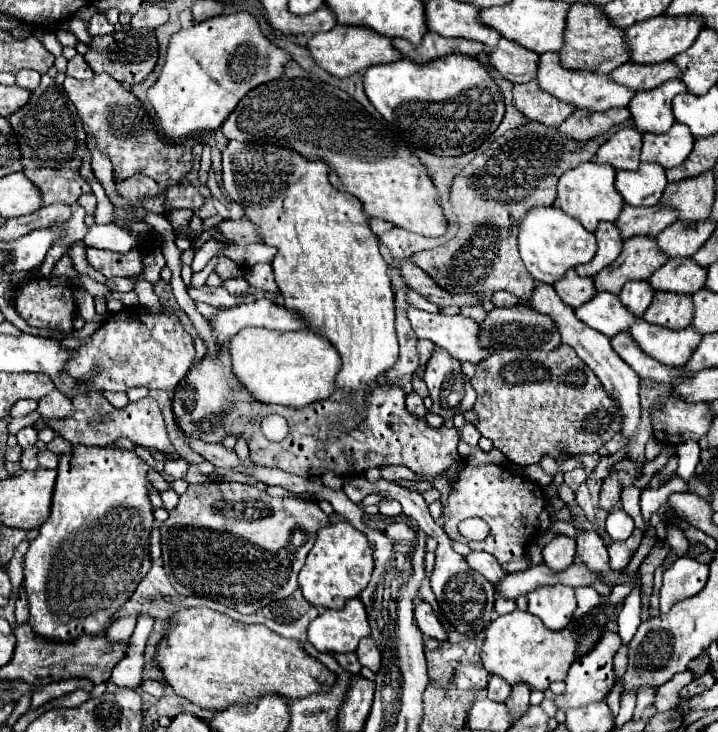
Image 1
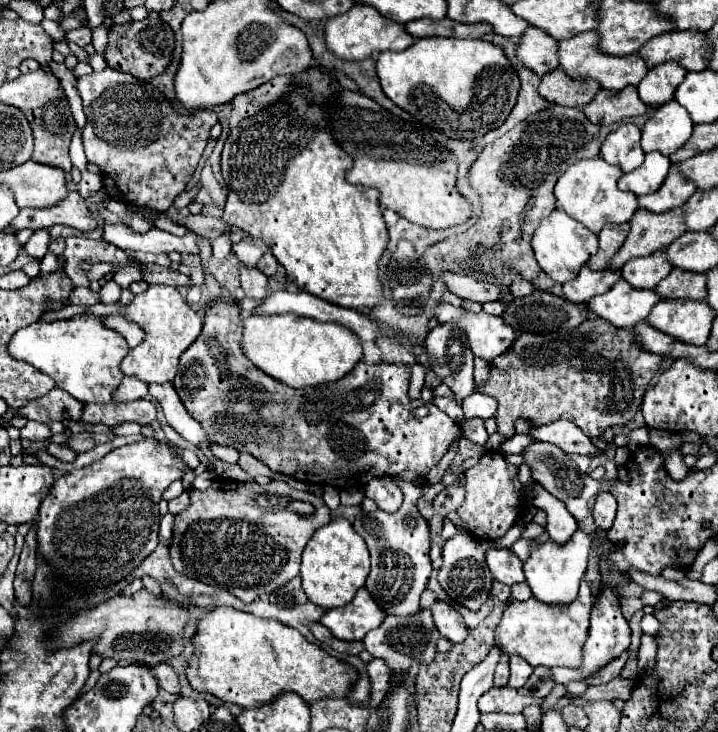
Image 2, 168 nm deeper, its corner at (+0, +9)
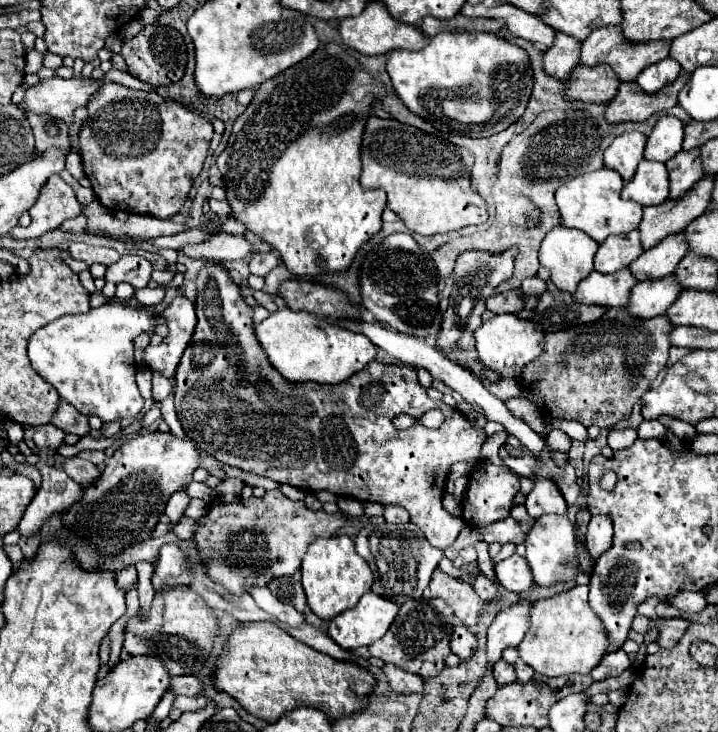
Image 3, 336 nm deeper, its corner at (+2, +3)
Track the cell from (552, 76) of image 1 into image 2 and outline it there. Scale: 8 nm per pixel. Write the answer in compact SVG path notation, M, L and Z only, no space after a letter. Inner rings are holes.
M581 32L569 40L559 42L559 64L571 78L593 78L601 84L601 88L607 90L623 90L625 86L633 84L637 86L643 76L647 74L647 62L639 54L629 54L629 58L613 58L611 54L605 54L599 48L599 34L593 32Z

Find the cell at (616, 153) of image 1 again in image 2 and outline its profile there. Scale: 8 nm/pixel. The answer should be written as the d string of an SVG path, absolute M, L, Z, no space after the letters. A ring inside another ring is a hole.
M621 124L605 138L601 146L601 156L609 164L619 166L623 172L631 172L643 162L645 152L641 150L639 140L641 130L635 124Z

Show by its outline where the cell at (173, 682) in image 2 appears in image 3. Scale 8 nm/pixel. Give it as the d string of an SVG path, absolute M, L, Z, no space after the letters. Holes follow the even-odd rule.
M173 676L171 678L171 686L169 692L177 694L177 696L197 696L203 690L201 682L195 676Z

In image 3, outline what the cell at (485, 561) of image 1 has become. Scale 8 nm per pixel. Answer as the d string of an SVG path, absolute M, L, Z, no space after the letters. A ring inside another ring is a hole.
M513 554L507 560L495 562L495 578L509 592L523 592L533 584L533 576L525 558Z

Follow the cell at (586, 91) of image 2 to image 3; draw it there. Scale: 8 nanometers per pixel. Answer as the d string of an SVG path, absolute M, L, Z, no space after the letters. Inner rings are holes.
M577 66L571 76L565 80L565 98L579 102L611 102L619 88L619 80L615 78L609 66Z

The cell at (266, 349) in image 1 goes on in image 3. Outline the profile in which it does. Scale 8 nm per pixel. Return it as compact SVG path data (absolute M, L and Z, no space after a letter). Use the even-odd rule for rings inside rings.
M281 308L269 314L261 324L255 324L255 336L263 352L267 352L271 366L289 382L339 384L363 370L377 356L377 348L367 336L343 330L335 324L325 324L315 314L293 312L289 308Z

